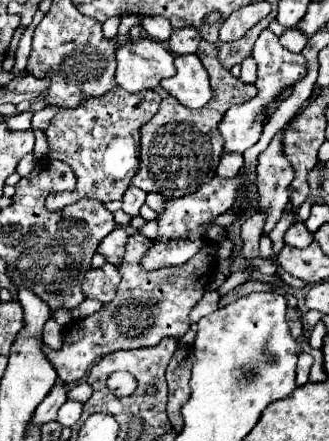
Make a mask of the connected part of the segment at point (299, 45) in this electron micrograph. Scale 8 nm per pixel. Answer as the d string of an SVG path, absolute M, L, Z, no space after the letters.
M287 28L281 34L281 44L287 46L291 52L301 52L307 44L307 36L303 36L303 32L299 28Z

